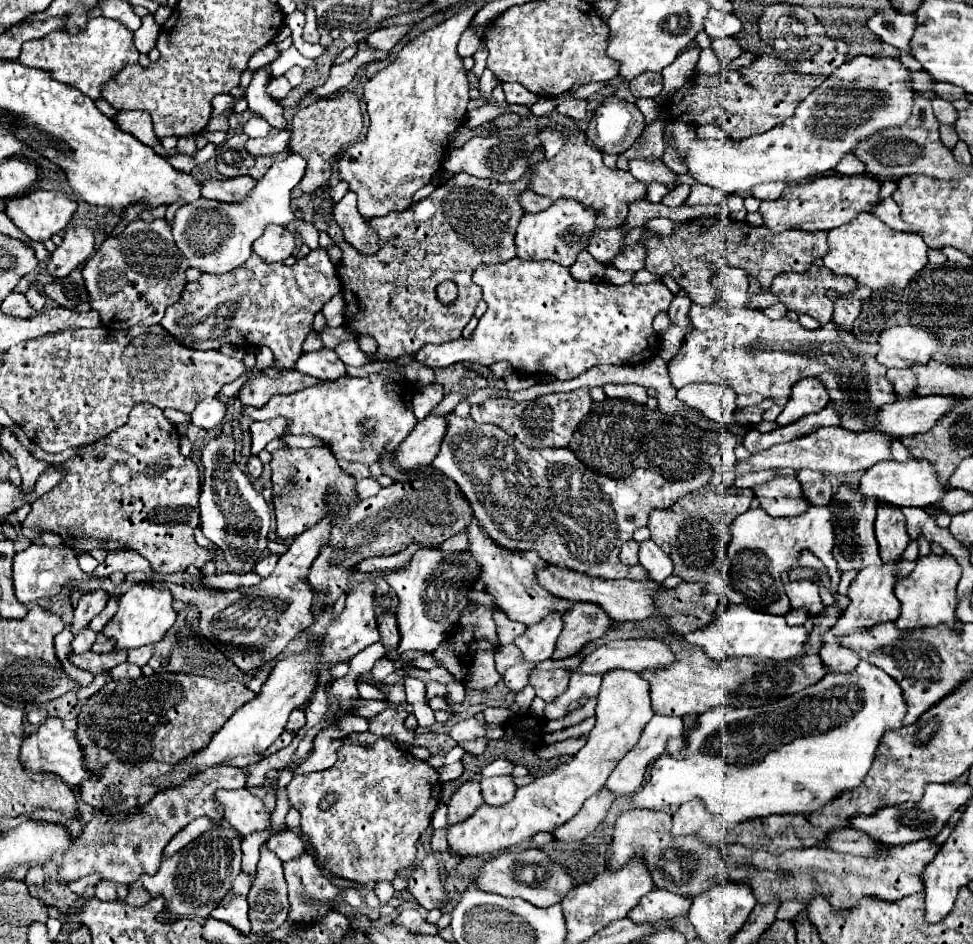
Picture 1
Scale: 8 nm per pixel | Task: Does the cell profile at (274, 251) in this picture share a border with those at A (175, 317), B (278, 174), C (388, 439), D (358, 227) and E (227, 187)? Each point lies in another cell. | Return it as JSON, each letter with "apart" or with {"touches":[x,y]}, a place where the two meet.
{"A":{"touches":[265,260]},"B":{"touches":[265,230]},"C":"apart","D":"apart","E":"apart"}

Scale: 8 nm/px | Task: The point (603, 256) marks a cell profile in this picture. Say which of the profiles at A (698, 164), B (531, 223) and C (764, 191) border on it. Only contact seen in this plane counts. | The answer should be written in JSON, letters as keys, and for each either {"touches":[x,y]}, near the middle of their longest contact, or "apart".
{"A":"apart","B":{"touches":[591,237]},"C":"apart"}

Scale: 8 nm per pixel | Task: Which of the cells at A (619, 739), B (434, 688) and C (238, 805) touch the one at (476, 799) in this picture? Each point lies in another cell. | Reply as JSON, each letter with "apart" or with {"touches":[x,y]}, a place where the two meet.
{"A":{"touches":[467,818]},"B":"apart","C":"apart"}

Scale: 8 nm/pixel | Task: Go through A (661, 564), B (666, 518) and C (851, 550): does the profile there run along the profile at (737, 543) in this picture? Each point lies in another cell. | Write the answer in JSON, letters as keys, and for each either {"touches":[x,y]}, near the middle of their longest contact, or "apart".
{"A":"apart","B":{"touches":[728,544]},"C":{"touches":[834,538]}}

